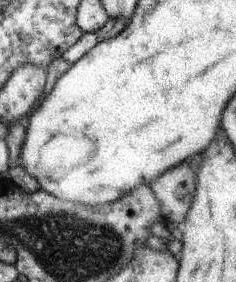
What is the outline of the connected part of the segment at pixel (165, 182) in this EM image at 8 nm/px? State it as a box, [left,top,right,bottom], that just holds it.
[149,159,196,222]

